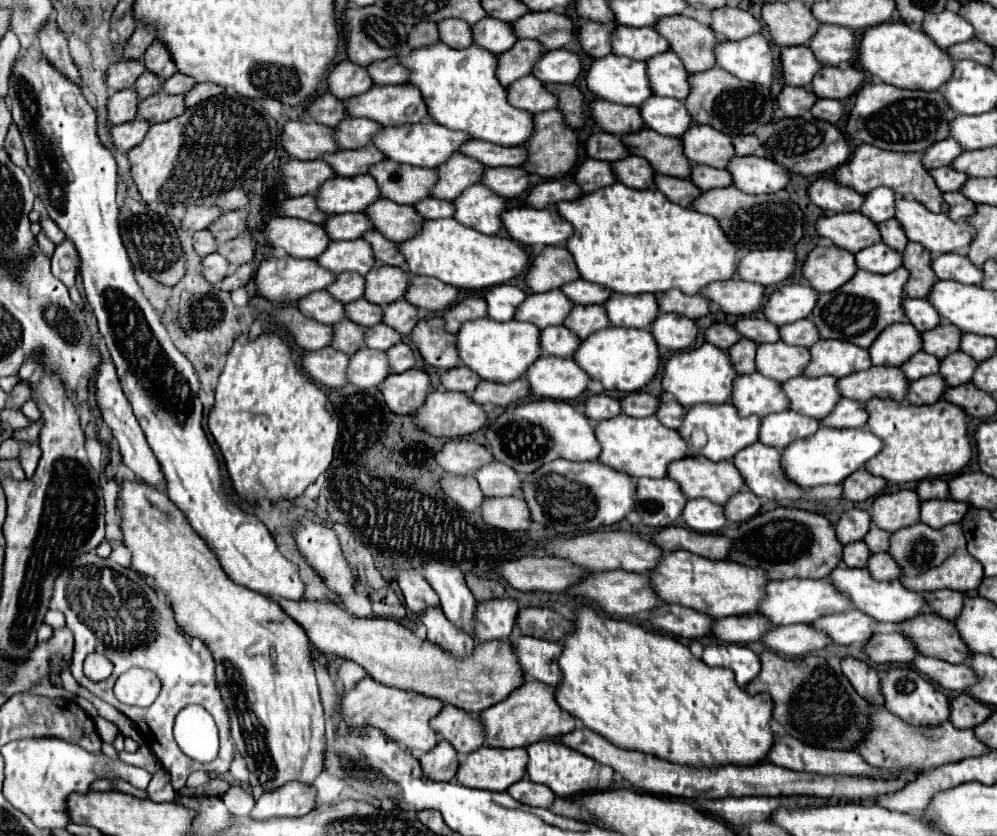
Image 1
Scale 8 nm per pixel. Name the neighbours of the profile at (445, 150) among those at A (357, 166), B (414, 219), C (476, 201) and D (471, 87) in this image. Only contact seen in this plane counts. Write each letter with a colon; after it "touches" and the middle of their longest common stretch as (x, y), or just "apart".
A: touches (381, 150)
B: apart
C: apart
D: touches (452, 128)

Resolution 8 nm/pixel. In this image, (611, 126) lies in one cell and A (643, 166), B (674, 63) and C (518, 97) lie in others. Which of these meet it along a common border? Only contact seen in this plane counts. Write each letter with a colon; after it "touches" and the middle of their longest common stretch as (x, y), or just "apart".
A: apart
B: apart
C: apart

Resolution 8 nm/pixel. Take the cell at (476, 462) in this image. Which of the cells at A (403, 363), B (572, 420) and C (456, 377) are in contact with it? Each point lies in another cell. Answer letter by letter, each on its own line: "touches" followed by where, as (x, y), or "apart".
A: apart
B: touches (490, 450)
C: apart

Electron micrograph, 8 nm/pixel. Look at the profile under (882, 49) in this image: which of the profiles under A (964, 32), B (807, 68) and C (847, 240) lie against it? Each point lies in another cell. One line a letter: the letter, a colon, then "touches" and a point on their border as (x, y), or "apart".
A: touches (933, 39)
B: apart
C: apart

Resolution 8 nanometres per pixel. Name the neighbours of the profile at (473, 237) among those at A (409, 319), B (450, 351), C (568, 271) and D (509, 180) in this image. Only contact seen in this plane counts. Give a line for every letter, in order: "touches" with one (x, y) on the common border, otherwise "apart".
A: apart
B: apart
C: touches (530, 265)
D: apart

